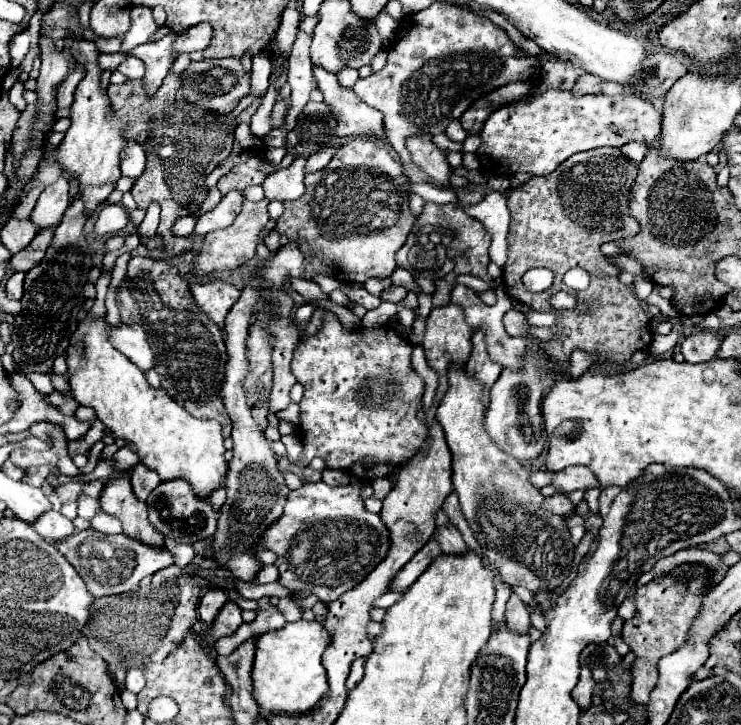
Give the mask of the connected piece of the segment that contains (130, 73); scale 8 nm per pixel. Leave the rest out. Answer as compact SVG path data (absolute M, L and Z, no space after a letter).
M128 56L116 70L122 72L126 78L142 78L144 72L146 72L146 66L144 66L144 62L140 58Z

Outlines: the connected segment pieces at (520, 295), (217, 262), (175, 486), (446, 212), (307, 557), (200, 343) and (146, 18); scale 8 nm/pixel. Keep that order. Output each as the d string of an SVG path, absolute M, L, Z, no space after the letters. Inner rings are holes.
M594 148L594 150L586 150L586 152L578 152L578 154L570 156L552 174L532 176L520 188L514 188L514 190L506 192L508 210L510 210L512 220L510 220L510 230L508 230L508 262L502 268L504 270L502 280L504 280L508 296L522 302L522 304L532 306L538 312L550 312L548 298L554 292L566 290L566 284L562 282L562 276L570 268L580 266L592 278L590 286L584 292L576 292L578 306L574 310L562 310L560 312L560 318L554 326L554 338L546 344L540 344L546 350L546 354L560 364L568 364L570 352L574 348L586 350L590 354L596 352L600 362L606 362L606 360L626 362L626 360L630 360L630 356L636 350L646 350L652 344L650 318L646 316L644 308L640 306L634 290L620 282L620 278L618 278L620 268L600 252L600 246L604 242L630 238L630 236L636 236L638 230L640 230L638 222L628 212L628 196L630 196L630 188L634 184L636 174L638 174L638 164L632 162L630 158L626 158L618 148ZM536 266L544 266L544 268L550 268L554 272L554 284L540 294L528 292L522 284L522 274L530 268L536 268ZM584 302L590 304L588 310L582 310L580 304L584 304Z
M244 198L240 214L234 218L234 222L228 228L214 230L214 232L208 232L204 236L202 250L200 250L198 258L194 258L194 272L204 276L204 274L210 274L214 270L232 270L232 268L252 260L254 254L256 254L256 246L258 246L258 240L262 236L262 230L268 222L266 206L268 206L268 200L250 202L248 198Z
M166 480L160 482L154 492L146 500L148 504L148 518L150 522L162 532L170 534L178 542L194 544L198 540L204 540L208 536L214 536L216 532L216 520L218 520L218 510L214 510L212 502L208 498L200 498L186 480Z
M458 188L458 202L456 204L426 204L422 214L416 218L416 226L440 226L440 228L452 230L454 238L448 246L448 258L454 262L454 272L456 274L474 274L474 276L480 276L484 280L490 280L490 276L486 272L486 266L490 262L490 258L488 258L490 234L486 232L482 222L478 222L476 218L470 218L466 214L466 208L480 202L482 198L484 196L478 190Z
M320 480L288 494L284 514L254 544L258 550L264 548L278 556L278 582L284 588L290 592L306 590L328 604L360 584L382 562L390 544L388 530L378 514L364 508L360 488L360 482L330 488Z
M132 256L128 260L128 274L124 284L118 288L116 294L118 308L122 322L138 322L148 334L148 342L152 344L152 350L156 354L156 372L162 378L162 388L178 402L182 404L192 416L196 418L214 418L222 424L224 436L230 436L232 424L226 414L226 408L220 398L220 388L224 380L224 364L226 364L226 348L224 348L224 334L222 330L194 304L192 294L188 290L186 280L178 274L174 266L170 266L164 260L152 260L146 256Z
M134 6L132 8L132 26L124 34L124 38L122 38L122 50L120 52L128 52L128 50L136 48L138 44L150 42L158 28L160 26L156 24L150 8L146 8L146 6Z

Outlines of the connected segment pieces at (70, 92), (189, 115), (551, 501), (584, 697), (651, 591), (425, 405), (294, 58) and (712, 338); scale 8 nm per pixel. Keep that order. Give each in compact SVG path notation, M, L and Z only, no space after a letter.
M78 66L72 68L72 72L64 78L64 82L58 86L56 90L56 108L70 108L74 102L74 90L78 86L78 80L82 80L82 74L78 70Z
M170 72L162 86L154 92L148 94L146 86L142 80L126 80L122 84L110 84L108 86L108 94L112 104L116 104L116 112L118 116L122 116L122 120L128 124L128 138L136 140L144 152L146 152L146 170L142 172L140 178L136 178L134 186L132 186L132 196L138 204L140 210L146 210L152 202L158 202L162 208L160 214L160 226L158 226L158 236L162 236L164 248L170 254L182 254L186 250L192 248L192 242L180 242L180 238L176 238L170 228L174 226L176 218L180 216L190 216L194 214L200 204L206 198L206 186L204 186L204 178L230 154L232 150L232 142L234 142L234 128L236 128L236 120L232 118L232 114L226 116L218 116L216 112L202 112L202 108L194 108L194 104L184 100L184 92L182 92L182 76Z
M554 494L554 496L546 498L544 504L542 504L542 508L546 508L548 512L554 512L554 514L560 514L560 516L564 516L564 518L566 518L570 512L574 512L574 506L570 504L570 500L568 500L566 494Z
M582 668L582 672L580 672L580 680L578 680L576 688L572 690L572 698L580 704L580 708L588 708L588 706L590 706L594 686L596 686L596 682L594 682L590 670L588 670L588 668Z
M674 568L672 572L654 578L644 588L636 592L636 616L632 620L626 620L622 626L622 640L630 646L630 650L636 654L636 660L632 664L630 676L630 698L638 704L648 704L650 692L656 686L658 680L658 658L676 652L686 644L690 636L692 622L698 618L702 598L712 590L712 582L700 574L684 574L682 568Z
M422 345L413 346L411 364L414 371L424 380L425 383L424 396L422 397L422 410L425 412L432 406L438 386L438 375L428 365Z
M298 28L294 48L288 56L288 84L292 86L292 96L290 96L288 116L284 122L286 130L292 130L296 116L302 112L302 108L310 100L310 94L316 90L312 62L310 62L310 42L312 36L306 34L302 28Z
M700 330L696 334L690 334L684 338L684 358L690 364L700 364L700 362L710 362L716 358L716 352L722 344L722 338L712 332L712 330Z

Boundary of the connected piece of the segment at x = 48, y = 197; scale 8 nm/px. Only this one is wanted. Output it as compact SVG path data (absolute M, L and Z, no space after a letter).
M58 178L54 184L46 186L46 190L40 194L36 208L32 210L30 220L34 220L36 228L54 228L60 220L64 210L70 204L70 194L68 194L68 180Z

